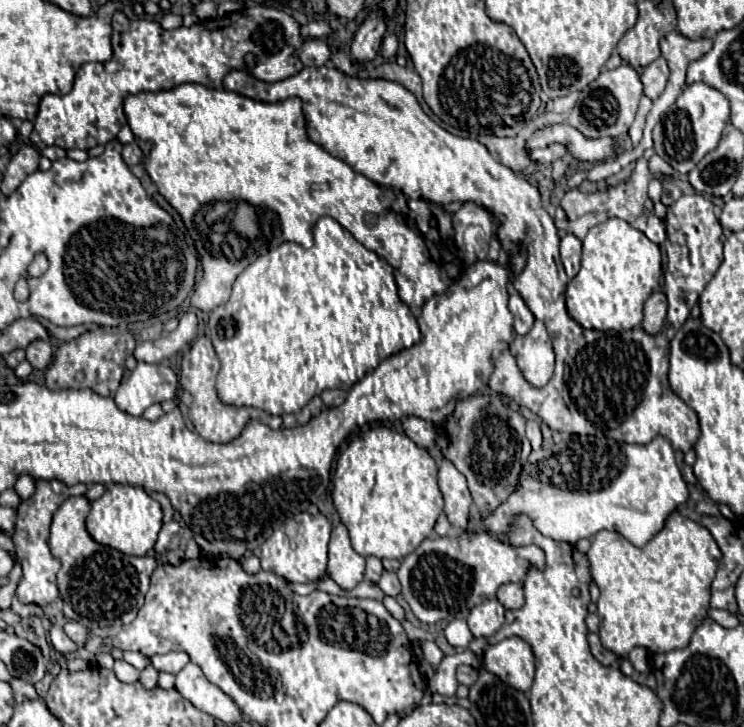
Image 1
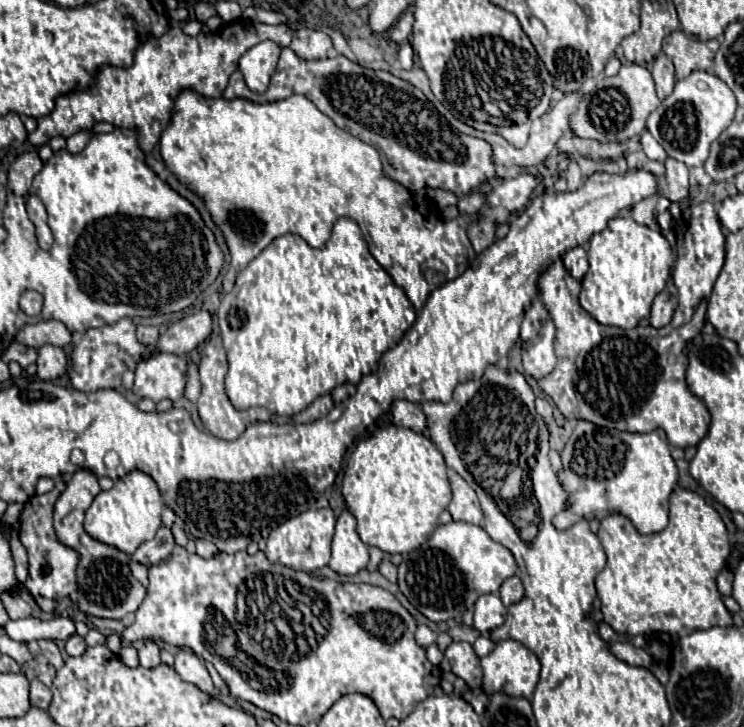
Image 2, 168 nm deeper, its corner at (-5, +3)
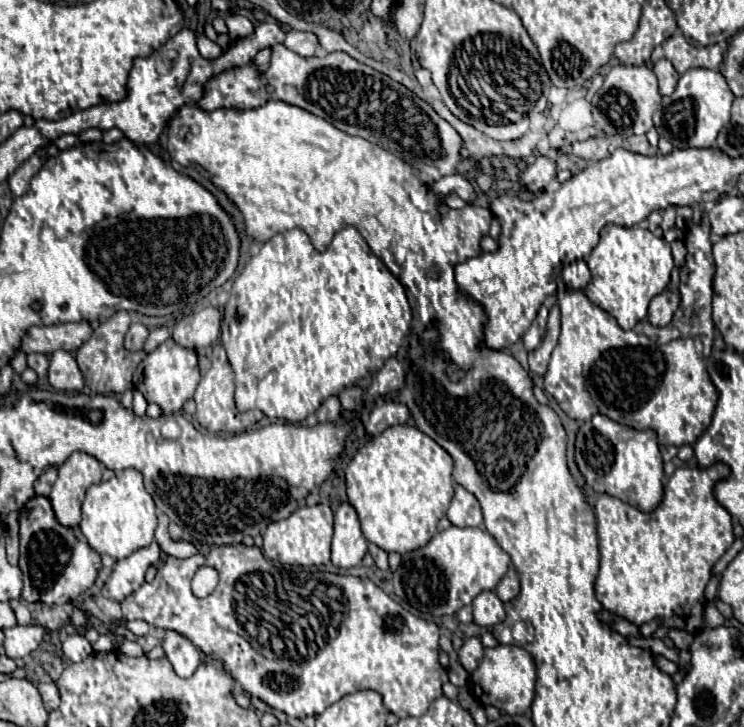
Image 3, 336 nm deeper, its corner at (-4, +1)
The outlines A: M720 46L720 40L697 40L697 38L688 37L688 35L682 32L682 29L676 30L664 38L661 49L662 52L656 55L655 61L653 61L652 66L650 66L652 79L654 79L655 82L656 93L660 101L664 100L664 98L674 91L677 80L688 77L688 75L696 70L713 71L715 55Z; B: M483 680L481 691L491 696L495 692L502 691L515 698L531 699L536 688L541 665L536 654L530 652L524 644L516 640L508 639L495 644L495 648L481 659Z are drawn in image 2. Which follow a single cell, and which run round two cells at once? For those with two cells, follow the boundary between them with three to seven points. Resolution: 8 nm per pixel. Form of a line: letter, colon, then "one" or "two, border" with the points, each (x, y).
A: two, border (661, 52), (671, 62), (674, 68), (674, 76), (677, 79)
B: one

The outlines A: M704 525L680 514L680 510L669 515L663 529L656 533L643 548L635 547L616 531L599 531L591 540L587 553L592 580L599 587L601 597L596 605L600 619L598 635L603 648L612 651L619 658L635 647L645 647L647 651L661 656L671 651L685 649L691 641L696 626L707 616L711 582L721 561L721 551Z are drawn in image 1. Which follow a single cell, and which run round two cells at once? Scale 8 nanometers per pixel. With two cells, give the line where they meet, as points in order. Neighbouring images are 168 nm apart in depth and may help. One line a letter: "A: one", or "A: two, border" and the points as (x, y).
A: one

